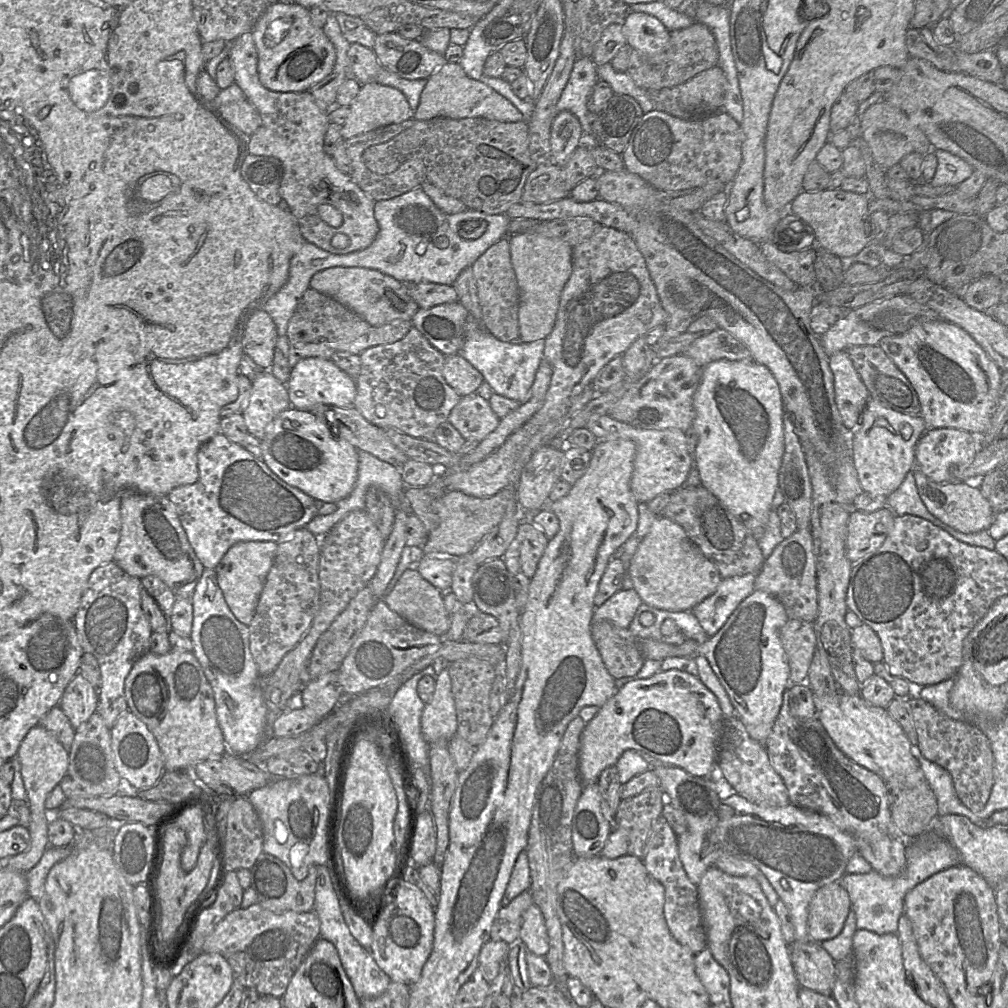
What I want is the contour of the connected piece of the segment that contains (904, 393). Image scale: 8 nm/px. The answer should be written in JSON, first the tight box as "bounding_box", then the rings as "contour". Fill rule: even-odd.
{"bounding_box":[845,345,921,416],"contour":[[[879,345],[852,346],[847,348],[845,351],[852,360],[853,365],[865,384],[871,399],[879,402],[885,408],[896,412],[909,416],[920,416],[921,406],[915,389],[907,377],[887,357]]]}

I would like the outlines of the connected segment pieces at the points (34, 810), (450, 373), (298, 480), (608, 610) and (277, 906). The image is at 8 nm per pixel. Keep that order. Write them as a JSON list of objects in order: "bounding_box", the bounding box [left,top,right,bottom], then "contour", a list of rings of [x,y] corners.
[{"bounding_box":[3,725,68,873],"contour":[[[42,725],[32,727],[23,738],[17,759],[21,766],[21,775],[27,792],[27,804],[30,809],[30,845],[26,851],[3,861],[9,869],[27,873],[38,863],[45,850],[49,847],[48,824],[50,812],[45,809],[47,795],[58,785],[68,769],[68,751],[57,738]]]},{"bounding_box":[442,354,485,397],"contour":[[[459,354],[446,356],[442,374],[447,384],[461,397],[476,393],[485,381],[481,372]]]},{"bounding_box":[261,407,358,502],"contour":[[[293,407],[281,412],[266,429],[261,441],[261,459],[280,479],[311,496],[324,502],[338,502],[347,497],[354,488],[358,477],[358,450],[345,440],[336,439],[329,428],[320,418],[307,410]]]},{"bounding_box":[593,589,642,628],"contour":[[[634,589],[620,590],[601,606],[595,607],[593,621],[606,620],[620,628],[628,628],[642,600]]]},{"bounding_box":[250,852,317,913],"contour":[[[262,852],[250,868],[250,873],[250,887],[257,894],[258,903],[262,907],[276,913],[310,912],[314,910],[317,866],[311,866],[307,877],[298,881],[285,863],[271,854]]]}]

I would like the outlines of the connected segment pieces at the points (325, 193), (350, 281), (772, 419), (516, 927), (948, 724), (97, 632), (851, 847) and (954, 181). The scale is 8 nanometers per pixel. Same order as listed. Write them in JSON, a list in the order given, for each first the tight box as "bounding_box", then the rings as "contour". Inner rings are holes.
[{"bounding_box":[229,30,379,255],"contour":[[[252,30],[238,36],[230,46],[229,54],[234,71],[234,83],[236,83],[245,95],[245,99],[258,111],[261,117],[261,125],[249,136],[248,152],[256,156],[277,158],[282,165],[283,175],[279,186],[279,195],[288,205],[288,210],[295,218],[300,234],[304,241],[337,255],[344,255],[367,248],[375,239],[379,226],[374,217],[374,201],[352,180],[351,176],[339,170],[331,156],[323,150],[324,135],[329,125],[328,111],[312,96],[310,91],[302,92],[278,92],[264,87],[258,77],[258,56],[253,40]],[[320,204],[328,204],[339,209],[343,216],[343,222],[338,227],[326,224],[318,215],[317,207]],[[342,233],[348,236],[349,244],[341,249],[331,245],[332,237]]]},{"bounding_box":[310,267,420,326],"contour":[[[332,267],[315,273],[310,288],[328,295],[372,326],[396,321],[411,321],[420,309],[409,296],[405,284],[382,272],[363,267]]]},{"bounding_box":[692,360,785,540],"contour":[[[716,360],[702,368],[702,376],[699,386],[694,394],[694,411],[695,416],[692,427],[698,435],[698,443],[694,455],[694,466],[699,473],[701,485],[710,491],[729,512],[738,518],[743,525],[751,531],[756,540],[759,540],[767,527],[769,513],[772,508],[772,500],[774,494],[778,489],[778,472],[781,466],[784,454],[784,430],[783,430],[783,416],[785,408],[783,405],[782,396],[777,381],[771,372],[763,365],[753,361],[730,361],[730,360]]]},{"bounding_box":[490,890,533,945],"contour":[[[530,890],[522,892],[507,906],[501,907],[491,929],[490,939],[501,940],[509,945],[517,942],[523,922],[523,915],[533,905]]]},{"bounding_box":[907,697,993,810],"contour":[[[908,697],[907,701],[921,754],[950,773],[955,792],[968,809],[982,810],[993,786],[993,753],[989,739],[975,724],[952,719],[922,699]]]},{"bounding_box":[74,561,152,730],"contour":[[[114,561],[103,564],[91,573],[74,617],[74,625],[84,652],[91,653],[98,661],[101,685],[98,690],[97,712],[111,730],[117,718],[128,710],[124,695],[124,682],[134,663],[150,649],[152,629],[141,607],[141,579],[122,570]]]},{"bounding_box":[677,793,857,941],"contour":[[[738,793],[720,801],[715,826],[707,833],[689,831],[677,837],[679,857],[690,881],[697,885],[708,868],[722,852],[749,861],[767,877],[779,898],[787,906],[795,929],[795,941],[807,941],[809,905],[816,891],[840,879],[845,874],[846,865],[857,852],[852,837],[839,829],[827,816],[800,808],[792,803],[782,807],[772,807],[749,801]]]},{"bounding_box":[930,149,974,187],"contour":[[[936,149],[937,169],[930,181],[933,186],[951,185],[957,187],[968,179],[974,168],[963,158],[946,150]]]}]

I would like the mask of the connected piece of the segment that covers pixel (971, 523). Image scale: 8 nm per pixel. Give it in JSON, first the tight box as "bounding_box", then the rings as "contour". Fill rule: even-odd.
{"bounding_box":[913,467,995,533],"contour":[[[916,467],[913,469],[913,474],[918,494],[933,516],[962,533],[988,530],[994,519],[995,512],[981,493],[976,482],[950,481],[947,483],[937,483],[925,476]]]}

